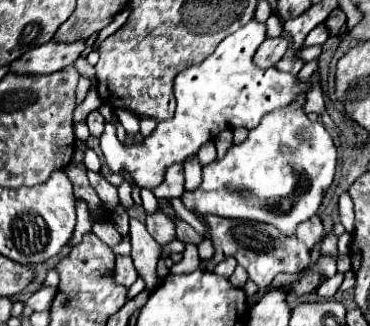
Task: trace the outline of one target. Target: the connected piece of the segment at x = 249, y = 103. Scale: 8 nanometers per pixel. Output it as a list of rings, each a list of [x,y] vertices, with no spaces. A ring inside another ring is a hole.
[[[251,21],[227,35],[217,49],[197,65],[183,69],[173,81],[173,93],[177,99],[175,115],[171,121],[157,123],[155,131],[143,139],[143,143],[121,145],[116,136],[116,122],[107,122],[101,135],[101,149],[105,161],[113,173],[127,173],[137,187],[157,187],[165,179],[165,169],[173,163],[183,163],[187,157],[197,155],[199,147],[213,141],[223,129],[245,127],[253,129],[261,119],[281,107],[291,105],[299,95],[305,93],[303,111],[316,113],[327,126],[332,119],[325,109],[321,81],[311,83],[311,79],[301,81],[292,73],[270,67],[266,71],[253,63],[257,47],[265,41],[265,23]]]

